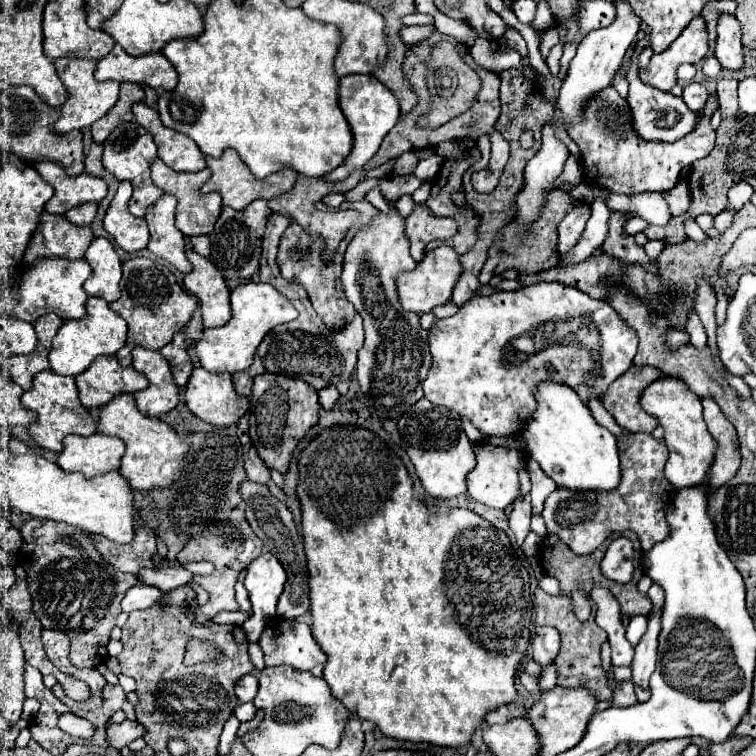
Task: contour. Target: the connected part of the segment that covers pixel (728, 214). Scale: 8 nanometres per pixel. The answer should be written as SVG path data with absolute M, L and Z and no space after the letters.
M722 210L720 214L714 216L714 228L718 232L724 232L732 224L732 218L734 218L734 212L732 210Z

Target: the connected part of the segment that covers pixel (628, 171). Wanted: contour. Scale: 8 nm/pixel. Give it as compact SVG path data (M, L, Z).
M608 86L600 90L586 104L586 118L574 126L570 126L568 136L578 144L582 152L584 180L586 184L594 184L598 188L606 188L616 194L640 194L640 192L666 192L678 184L680 172L690 166L694 160L704 158L714 148L714 130L710 128L712 112L716 110L716 92L710 94L708 104L703 108L703 119L692 131L692 134L675 142L646 142L639 138L628 122L622 124L622 133L618 136L618 116L629 116L626 100L616 89Z

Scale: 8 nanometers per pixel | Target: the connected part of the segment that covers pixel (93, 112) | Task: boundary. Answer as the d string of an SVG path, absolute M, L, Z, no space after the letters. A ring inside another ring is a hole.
M58 58L54 60L56 72L68 92L66 102L60 108L60 118L56 120L56 130L58 132L70 132L70 130L82 130L86 126L90 126L92 122L96 122L98 118L102 118L118 100L118 88L120 84L114 80L108 82L98 82L94 78L94 68L96 68L96 60L80 60L80 58Z

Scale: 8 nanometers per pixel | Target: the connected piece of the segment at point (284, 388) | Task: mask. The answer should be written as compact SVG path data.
M270 372L254 378L248 434L268 468L276 468L280 474L286 474L298 440L318 422L318 410L318 392L308 382Z

